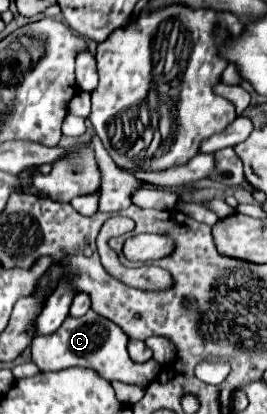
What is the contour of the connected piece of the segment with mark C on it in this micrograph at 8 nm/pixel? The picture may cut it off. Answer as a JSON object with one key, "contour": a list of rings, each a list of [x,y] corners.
{"contour":[[[89,310],[81,318],[71,318],[71,316],[65,318],[63,326],[51,336],[35,336],[31,342],[31,352],[33,352],[33,362],[41,372],[59,372],[71,366],[83,366],[95,370],[107,382],[119,380],[125,384],[149,386],[149,382],[157,378],[161,369],[153,359],[145,364],[133,362],[127,354],[127,334],[107,318],[95,314],[93,310]]]}

